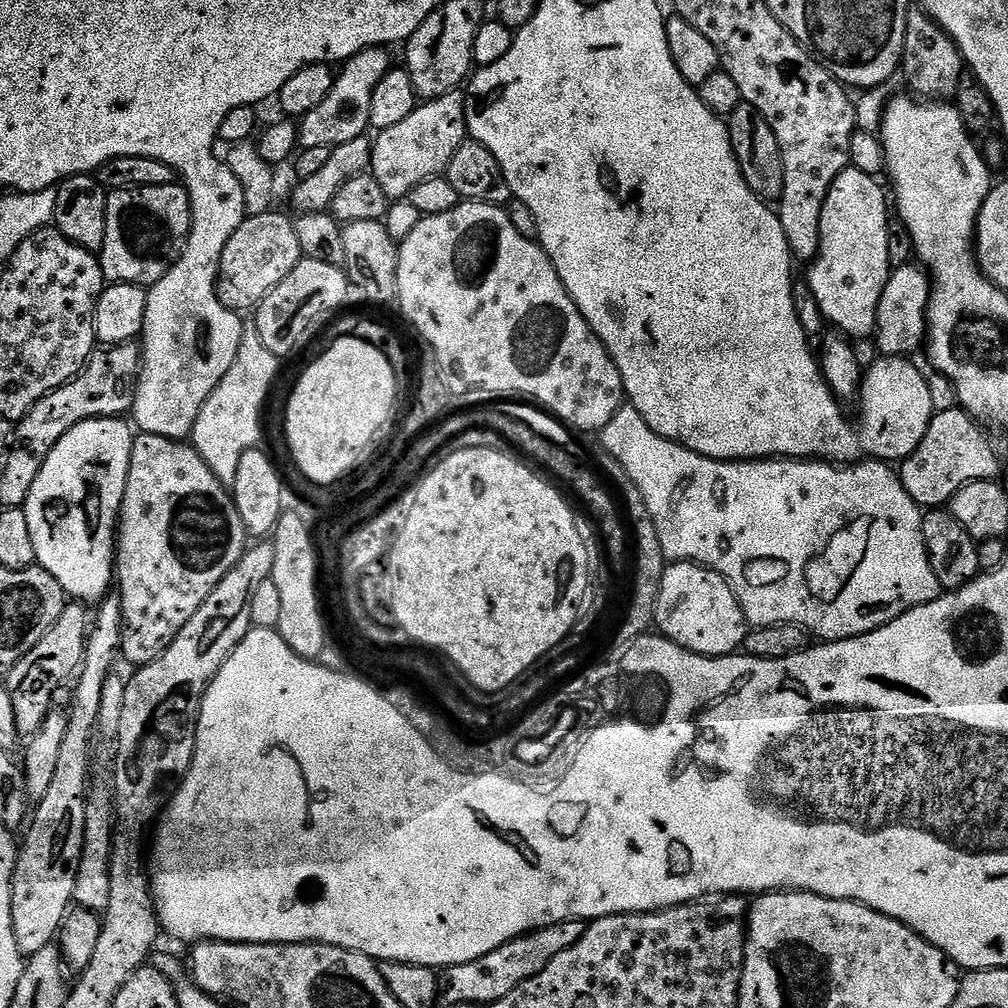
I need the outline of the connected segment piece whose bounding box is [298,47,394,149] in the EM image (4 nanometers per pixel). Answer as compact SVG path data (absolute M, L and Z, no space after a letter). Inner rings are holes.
M387 47L367 48L358 53L357 56L351 56L343 61L342 67L339 69L338 75L332 81L332 89L330 94L326 94L326 98L322 102L322 106L314 106L314 110L310 110L310 114L306 114L298 124L298 144L301 149L310 146L322 146L325 144L327 148L333 149L340 144L346 142L354 142L354 138L365 135L370 128L370 98L374 98L374 86L378 86L380 79L387 74L389 68L393 67L394 60Z

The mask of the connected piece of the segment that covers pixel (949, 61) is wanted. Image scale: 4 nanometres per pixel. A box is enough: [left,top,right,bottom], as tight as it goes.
[902,6,966,102]

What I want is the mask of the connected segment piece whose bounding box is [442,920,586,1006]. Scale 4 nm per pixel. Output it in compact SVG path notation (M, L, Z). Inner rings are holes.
M567 920L558 922L554 926L537 928L535 932L528 932L524 936L514 938L510 943L498 946L498 950L490 950L490 954L482 954L482 958L474 958L474 962L456 964L447 969L442 980L442 996L452 1004L484 1004L491 1006L495 1000L506 998L510 990L522 986L534 974L542 974L562 950L570 950L578 938L582 938L585 921Z

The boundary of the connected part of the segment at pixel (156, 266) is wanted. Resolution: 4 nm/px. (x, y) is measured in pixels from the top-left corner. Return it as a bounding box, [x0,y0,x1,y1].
[99,183,192,286]

